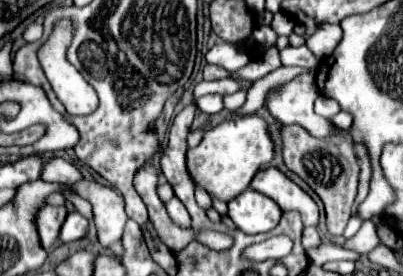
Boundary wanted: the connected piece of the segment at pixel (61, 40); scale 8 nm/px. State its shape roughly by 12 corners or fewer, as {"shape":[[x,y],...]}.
{"shape":[[56,25],[40,63],[66,113],[88,115],[98,97],[66,59],[72,25]]}

